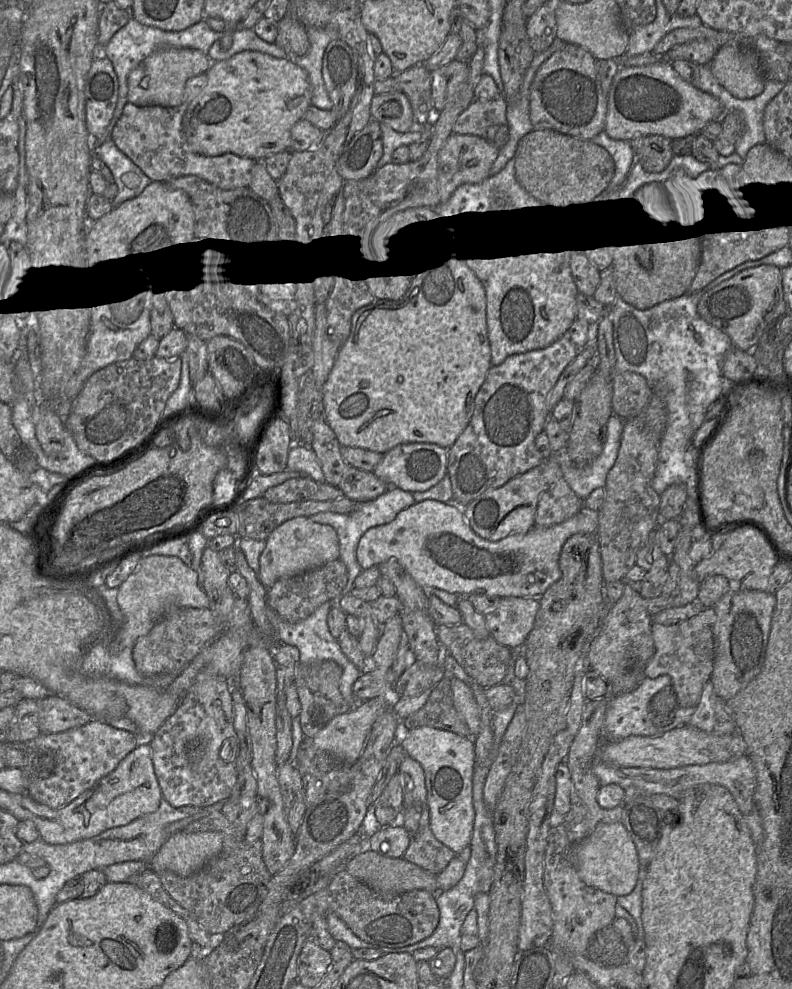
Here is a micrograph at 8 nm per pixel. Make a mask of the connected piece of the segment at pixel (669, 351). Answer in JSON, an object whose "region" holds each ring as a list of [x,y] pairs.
{"region":[[[705,288],[687,292],[646,310],[638,310],[617,298],[609,309],[613,323],[614,373],[640,374],[666,405],[666,428],[651,483],[660,497],[669,486],[685,484],[691,476],[695,455],[694,435],[726,385],[722,364],[733,345],[728,335],[708,324],[697,313],[699,295]]]}

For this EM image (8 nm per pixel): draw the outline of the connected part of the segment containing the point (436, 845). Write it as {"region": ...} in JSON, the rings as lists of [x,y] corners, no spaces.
{"region":[[[427,805],[403,806],[399,821],[390,826],[402,826],[408,833],[410,842],[402,858],[429,872],[438,874],[456,856],[432,833]]]}

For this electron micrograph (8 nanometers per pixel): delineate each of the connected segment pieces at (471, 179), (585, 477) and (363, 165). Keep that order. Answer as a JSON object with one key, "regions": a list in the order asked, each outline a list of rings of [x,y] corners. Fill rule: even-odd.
{"regions":[[[[451,134],[438,155],[438,192],[441,199],[449,197],[463,184],[478,184],[491,176],[490,169],[499,149],[484,138]]],[[[612,415],[607,422],[606,440],[602,452],[589,466],[584,468],[579,468],[573,463],[566,447],[552,454],[552,459],[559,464],[566,483],[581,500],[586,499],[593,490],[604,488],[607,474],[615,464],[618,456],[622,431],[623,420]]],[[[371,120],[344,149],[337,161],[337,172],[345,182],[366,179],[379,167],[382,155],[380,123]]]]}

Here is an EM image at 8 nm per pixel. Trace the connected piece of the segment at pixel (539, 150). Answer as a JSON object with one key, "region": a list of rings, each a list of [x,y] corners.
{"region":[[[532,130],[518,143],[513,157],[520,186],[540,201],[564,208],[578,207],[600,196],[611,184],[615,163],[601,146],[551,130]]]}

